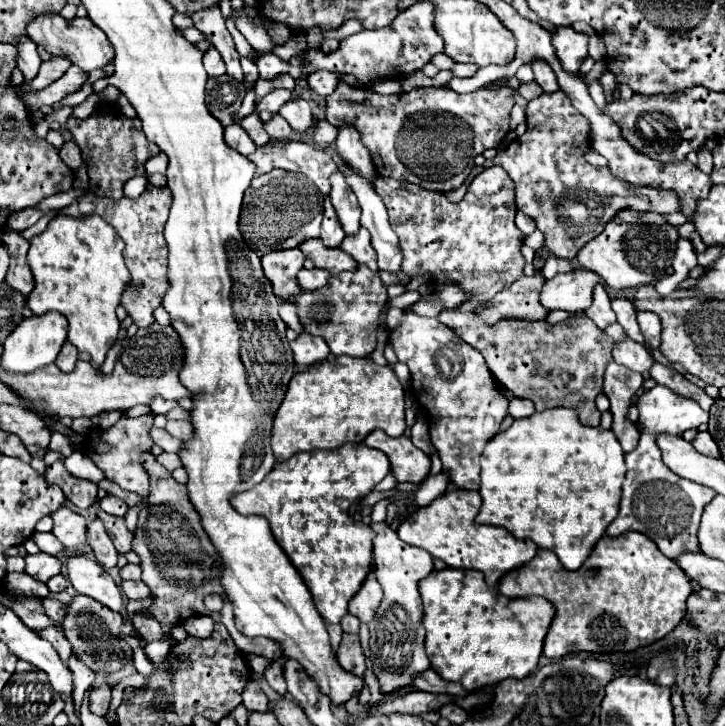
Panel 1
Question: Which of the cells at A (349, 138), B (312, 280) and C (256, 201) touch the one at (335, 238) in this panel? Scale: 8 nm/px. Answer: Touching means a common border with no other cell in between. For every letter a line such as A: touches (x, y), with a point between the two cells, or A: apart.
A: apart
B: apart
C: touches (322, 217)

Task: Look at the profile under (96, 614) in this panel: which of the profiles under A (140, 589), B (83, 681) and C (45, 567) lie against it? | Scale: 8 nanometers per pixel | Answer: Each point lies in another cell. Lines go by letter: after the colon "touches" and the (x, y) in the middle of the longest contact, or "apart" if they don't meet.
A: apart
B: touches (86, 664)
C: apart

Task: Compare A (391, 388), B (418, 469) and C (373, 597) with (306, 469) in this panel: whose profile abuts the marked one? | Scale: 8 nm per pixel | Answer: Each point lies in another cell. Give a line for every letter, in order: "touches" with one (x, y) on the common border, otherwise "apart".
A: touches (320, 449)
B: touches (382, 452)
C: touches (359, 588)

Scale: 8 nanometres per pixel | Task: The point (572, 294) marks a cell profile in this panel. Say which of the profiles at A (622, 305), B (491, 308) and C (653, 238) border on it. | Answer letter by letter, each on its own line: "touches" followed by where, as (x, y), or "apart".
A: apart
B: touches (540, 301)
C: touches (591, 271)

